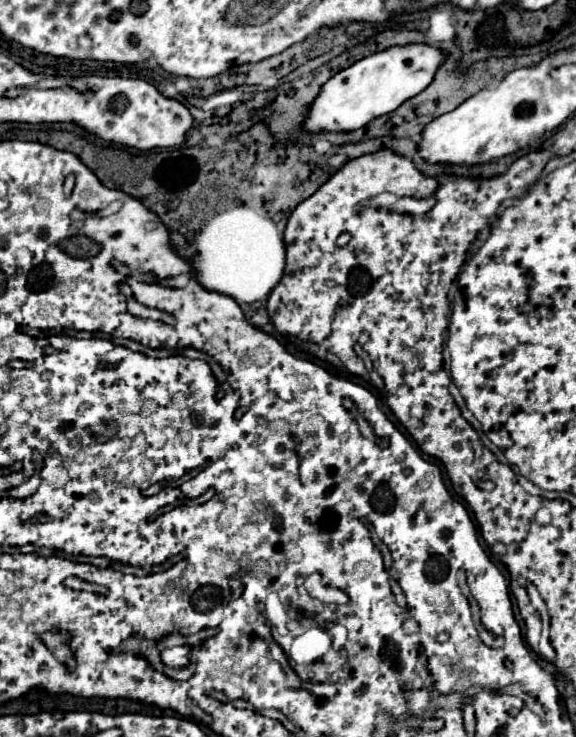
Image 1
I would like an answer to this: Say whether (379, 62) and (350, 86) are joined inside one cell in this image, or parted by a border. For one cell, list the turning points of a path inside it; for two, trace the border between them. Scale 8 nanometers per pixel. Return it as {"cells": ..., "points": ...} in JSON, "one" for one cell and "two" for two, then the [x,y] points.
{"cells":"one","points":[[354,86]]}

